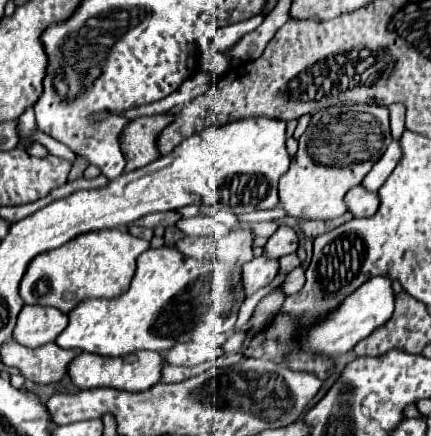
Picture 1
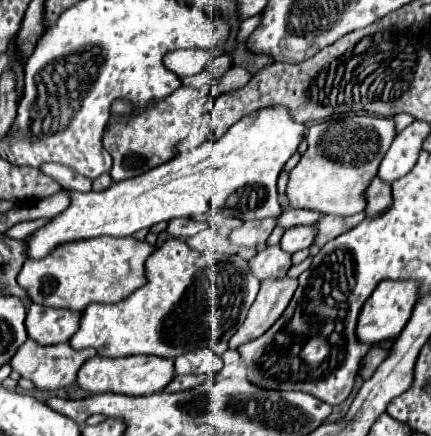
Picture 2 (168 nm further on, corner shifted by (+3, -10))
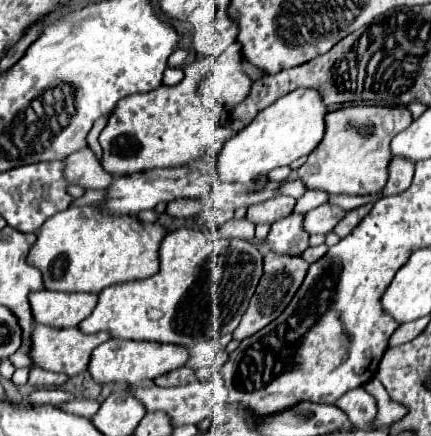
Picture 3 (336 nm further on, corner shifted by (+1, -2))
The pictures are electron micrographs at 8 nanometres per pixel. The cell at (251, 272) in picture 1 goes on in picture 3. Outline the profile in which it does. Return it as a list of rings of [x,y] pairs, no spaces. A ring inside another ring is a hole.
[[[290,214],[272,224],[262,250],[300,256],[308,248],[308,234],[302,230],[302,218],[304,214]]]

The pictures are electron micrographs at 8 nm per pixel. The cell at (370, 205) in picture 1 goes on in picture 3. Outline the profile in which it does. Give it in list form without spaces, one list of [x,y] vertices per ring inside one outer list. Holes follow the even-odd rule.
[[[392,158],[388,164],[388,182],[382,190],[384,196],[394,196],[404,190],[408,190],[408,184],[412,182],[414,164],[404,158]]]

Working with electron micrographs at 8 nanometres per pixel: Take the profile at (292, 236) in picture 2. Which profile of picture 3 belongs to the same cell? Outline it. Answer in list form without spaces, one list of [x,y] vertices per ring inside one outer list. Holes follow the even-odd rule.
[[[322,204],[304,216],[304,230],[308,234],[328,234],[342,216],[344,216],[342,208],[334,204]]]

